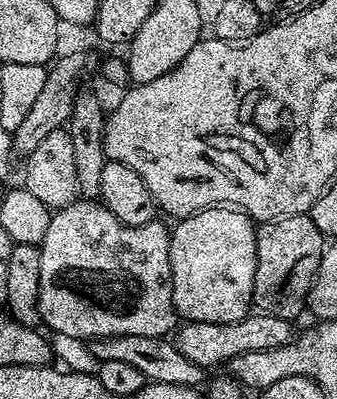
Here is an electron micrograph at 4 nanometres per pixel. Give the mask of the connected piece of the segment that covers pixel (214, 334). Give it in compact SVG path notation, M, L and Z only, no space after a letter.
M264 311L247 314L242 320L236 323L218 324L218 323L200 323L199 321L185 322L177 330L176 344L178 349L184 355L184 359L190 359L205 369L212 369L212 366L222 362L228 363L232 358L239 357L241 354L247 354L248 351L258 351L271 349L286 345L294 335L293 322L280 319L278 316L272 316Z

